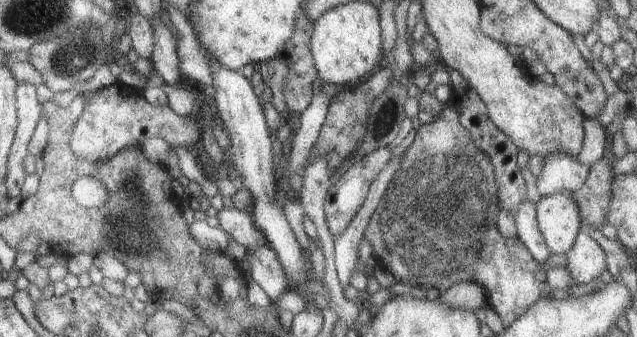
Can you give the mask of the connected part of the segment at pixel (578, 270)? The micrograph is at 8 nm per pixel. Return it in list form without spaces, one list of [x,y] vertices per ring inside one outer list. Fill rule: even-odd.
[[[579,230],[571,249],[565,253],[564,269],[573,283],[589,283],[606,269],[605,253],[596,239]]]

